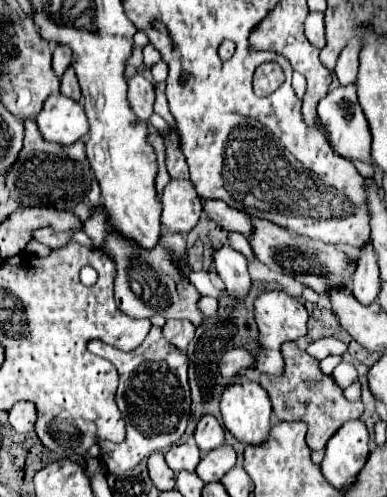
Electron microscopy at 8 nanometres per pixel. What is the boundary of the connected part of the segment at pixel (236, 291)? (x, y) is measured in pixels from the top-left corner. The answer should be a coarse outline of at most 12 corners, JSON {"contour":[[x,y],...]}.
{"contour":[[226,245],[214,263],[226,293],[246,299],[252,285],[246,257]]}

